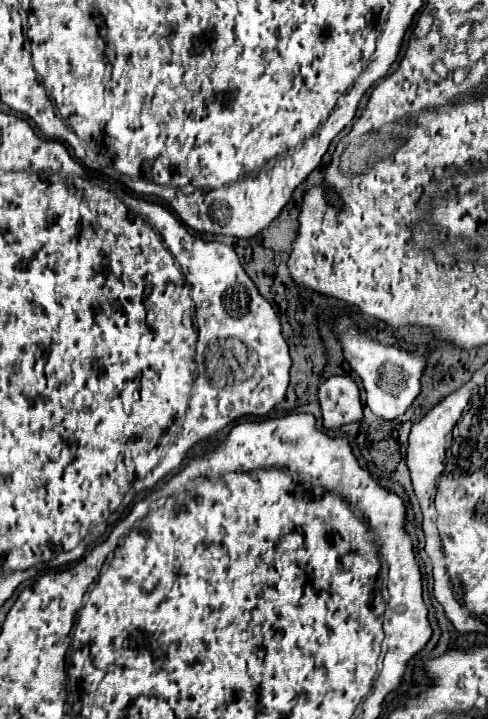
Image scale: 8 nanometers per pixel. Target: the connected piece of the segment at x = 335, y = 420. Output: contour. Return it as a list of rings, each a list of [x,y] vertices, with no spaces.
[[[334,375],[318,385],[318,403],[324,417],[324,427],[340,427],[362,417],[358,385],[346,375]]]

